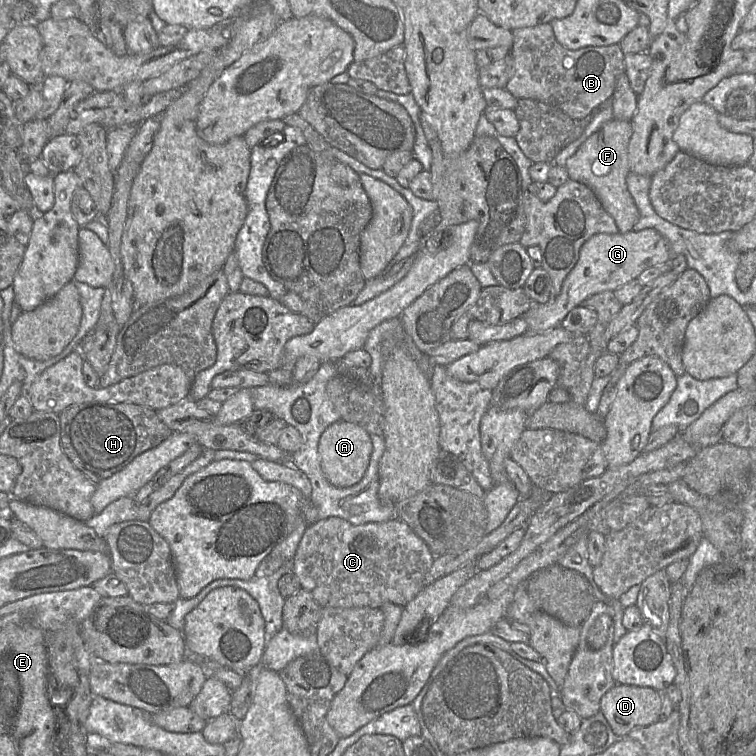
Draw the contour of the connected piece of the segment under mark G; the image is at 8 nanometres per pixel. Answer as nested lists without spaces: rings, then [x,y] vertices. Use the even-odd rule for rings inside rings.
[[[654,229],[592,236],[582,245],[579,259],[565,278],[560,294],[548,303],[533,304],[522,316],[528,325],[527,333],[545,332],[560,326],[566,315],[588,297],[605,291],[615,291],[637,279],[644,270],[666,263],[669,263],[668,243]]]

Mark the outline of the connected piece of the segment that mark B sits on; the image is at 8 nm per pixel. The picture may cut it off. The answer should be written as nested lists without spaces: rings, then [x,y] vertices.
[[[550,23],[517,28],[512,31],[513,45],[510,55],[514,61],[514,74],[505,89],[517,99],[529,98],[558,107],[574,121],[583,120],[610,100],[619,75],[625,72],[624,54],[618,44],[589,46],[578,50],[564,48],[555,38]]]

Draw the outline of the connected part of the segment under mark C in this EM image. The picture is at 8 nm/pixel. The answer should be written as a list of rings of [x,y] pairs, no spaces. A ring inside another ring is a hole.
[[[329,517],[307,527],[291,560],[291,572],[322,608],[380,608],[386,602],[403,607],[428,585],[425,577],[433,560],[434,556],[426,543],[407,523],[396,517],[363,525],[353,525],[339,517]]]

